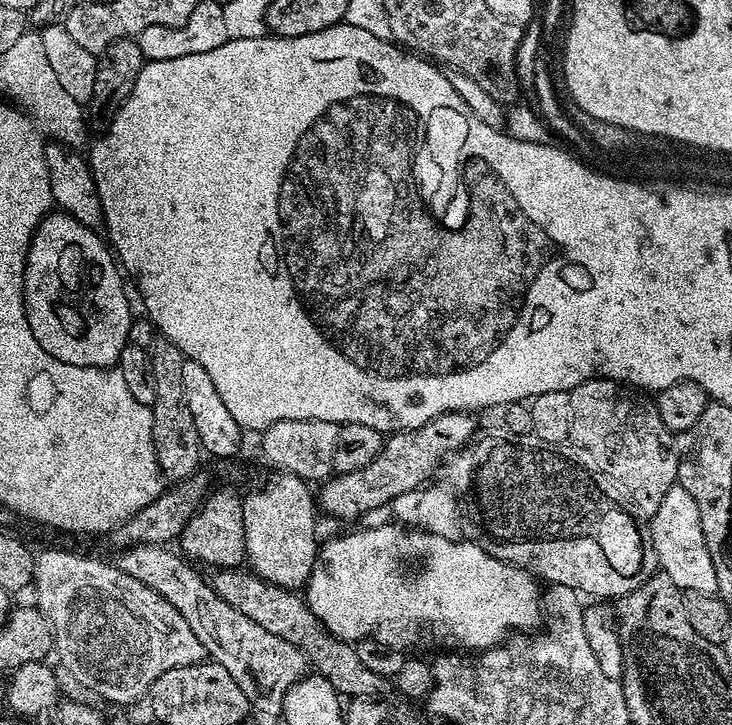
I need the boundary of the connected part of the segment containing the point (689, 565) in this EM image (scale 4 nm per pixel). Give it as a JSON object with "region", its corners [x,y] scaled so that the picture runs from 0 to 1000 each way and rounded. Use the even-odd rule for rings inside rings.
{"region":[[[925,670],[922,673],[917,673],[915,677],[910,681],[910,687],[904,692],[904,698],[896,708],[893,709],[893,717],[896,717],[896,724],[891,728],[891,750],[888,745],[888,756],[891,760],[891,756],[893,760],[896,760],[896,772],[899,777],[902,777],[900,788],[906,790],[908,794],[914,794],[915,799],[919,800],[919,803],[926,807],[930,814],[933,814],[936,818],[944,819],[947,817],[958,817],[959,819],[964,819],[966,822],[978,822],[978,793],[975,792],[975,775],[970,770],[970,759],[964,753],[964,742],[959,737],[959,720],[956,719],[956,710],[954,709],[954,698],[948,692],[948,687],[943,687],[943,681],[940,677],[933,673],[932,670]]]}

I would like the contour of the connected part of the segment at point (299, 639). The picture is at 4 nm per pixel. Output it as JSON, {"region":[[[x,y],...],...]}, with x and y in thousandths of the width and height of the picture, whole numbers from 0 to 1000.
{"region":[[[331,783],[296,785],[288,793],[287,808],[296,822],[313,830],[321,840],[329,841],[339,852],[346,852],[347,858],[362,865],[369,874],[376,874],[413,897],[428,923],[443,932],[464,959],[485,964],[510,964],[533,957],[530,954],[536,952],[534,939],[496,919],[485,892],[477,884],[451,876],[444,861],[422,841],[411,821],[398,812],[363,804],[348,790]]]}

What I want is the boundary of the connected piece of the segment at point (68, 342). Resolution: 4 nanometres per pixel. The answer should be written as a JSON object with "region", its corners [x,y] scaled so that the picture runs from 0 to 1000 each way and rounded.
{"region":[[[83,290],[67,292],[55,305],[55,310],[49,313],[44,324],[44,332],[38,341],[36,367],[33,368],[33,432],[41,444],[41,455],[46,461],[46,466],[52,466],[52,477],[57,477],[57,483],[63,483],[63,488],[79,494],[79,499],[90,499],[96,505],[150,508],[163,498],[164,484],[169,481],[171,472],[178,466],[179,458],[175,457],[180,452],[180,425],[175,421],[175,403],[169,399],[168,383],[164,382],[167,370],[156,352],[154,343],[145,335],[141,324],[137,327],[134,321],[124,320],[124,317],[126,314],[122,310],[101,302],[92,292]]]}

